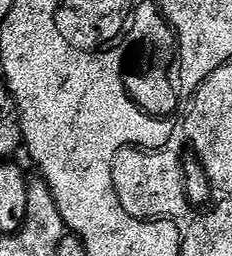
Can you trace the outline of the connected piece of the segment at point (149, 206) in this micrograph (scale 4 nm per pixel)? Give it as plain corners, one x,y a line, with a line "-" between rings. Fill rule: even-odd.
121,142
121,146
113,150
113,159
109,162
109,186
113,186
117,210
121,210
129,222
137,219
145,224
173,226
182,231
183,223
190,217
191,205
185,193
183,155
175,147
170,144
143,150
130,142

